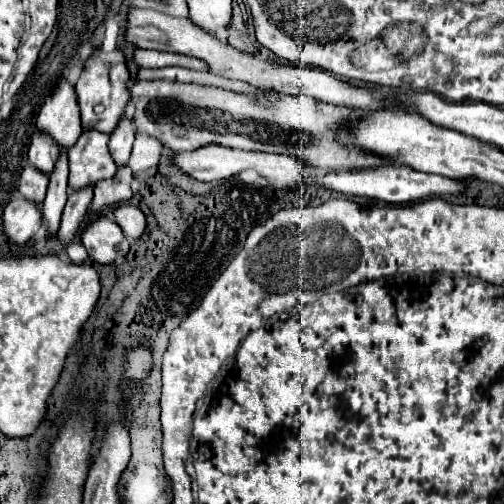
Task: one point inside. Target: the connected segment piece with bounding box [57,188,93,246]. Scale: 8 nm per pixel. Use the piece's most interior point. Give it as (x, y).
(77, 206)

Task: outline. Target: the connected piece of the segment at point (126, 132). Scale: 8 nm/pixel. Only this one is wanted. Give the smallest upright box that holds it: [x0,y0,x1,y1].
[109,118,135,168]

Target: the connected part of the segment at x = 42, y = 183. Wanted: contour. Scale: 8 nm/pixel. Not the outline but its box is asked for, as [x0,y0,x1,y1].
[19,166,49,206]

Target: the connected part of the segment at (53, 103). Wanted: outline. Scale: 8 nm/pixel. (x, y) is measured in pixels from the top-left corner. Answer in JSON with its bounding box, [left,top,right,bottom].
[37,80,81,152]

